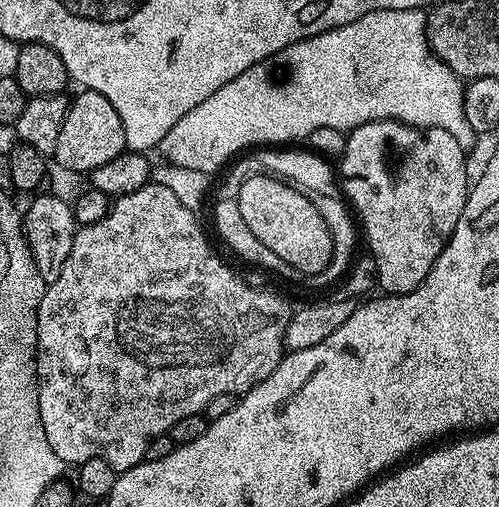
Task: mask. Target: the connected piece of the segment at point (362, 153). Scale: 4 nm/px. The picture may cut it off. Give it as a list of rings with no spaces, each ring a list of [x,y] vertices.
[[[375,120],[369,124],[363,124],[357,128],[351,129],[347,133],[344,141],[344,155],[339,157],[338,172],[341,177],[352,180],[352,200],[356,203],[355,211],[358,213],[359,223],[362,225],[362,232],[368,235],[368,248],[377,266],[376,283],[381,293],[389,296],[401,296],[407,292],[412,292],[426,278],[426,274],[430,274],[430,270],[434,266],[434,262],[442,254],[442,250],[448,244],[449,238],[454,234],[454,230],[458,226],[458,218],[464,212],[464,204],[468,200],[470,191],[470,176],[468,180],[468,164],[464,161],[466,149],[456,141],[454,134],[450,134],[441,128],[416,128],[413,124],[403,124],[401,120]]]

